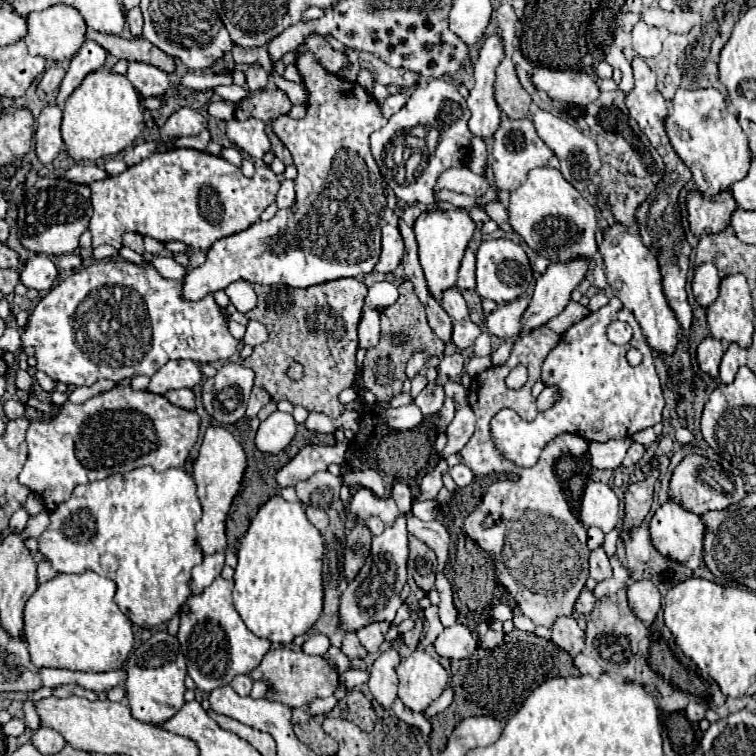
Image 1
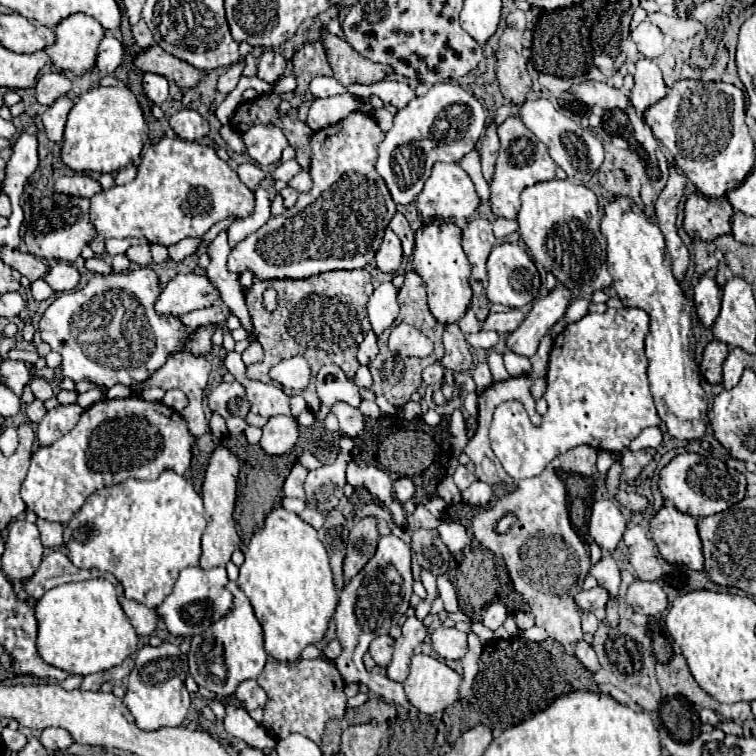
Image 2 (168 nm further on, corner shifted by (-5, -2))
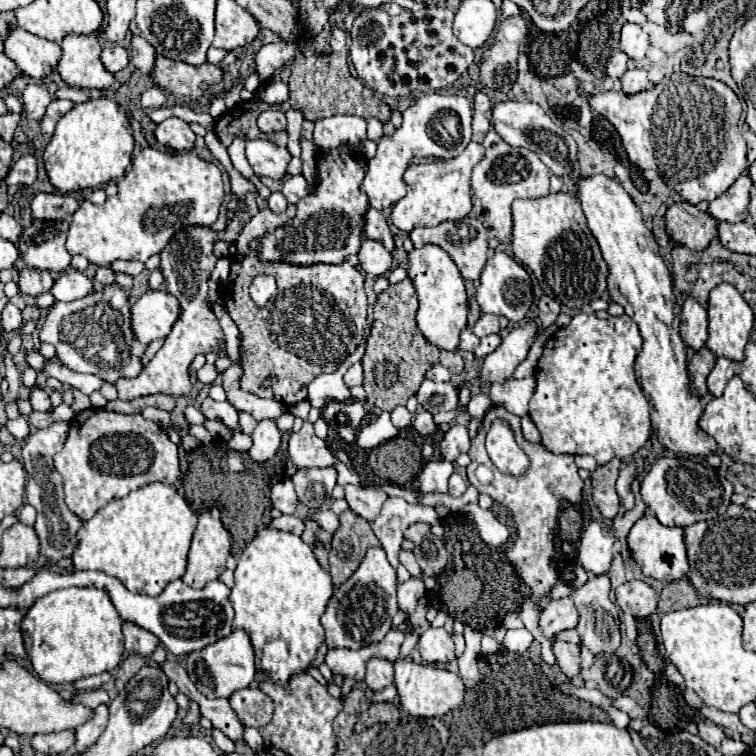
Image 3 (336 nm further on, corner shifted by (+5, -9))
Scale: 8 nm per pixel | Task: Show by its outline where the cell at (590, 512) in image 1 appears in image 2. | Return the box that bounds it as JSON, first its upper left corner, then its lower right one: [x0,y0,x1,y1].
[589,498,625,552]

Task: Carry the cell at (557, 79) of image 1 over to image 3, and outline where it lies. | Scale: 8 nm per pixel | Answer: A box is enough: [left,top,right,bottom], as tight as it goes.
[589,73,747,205]

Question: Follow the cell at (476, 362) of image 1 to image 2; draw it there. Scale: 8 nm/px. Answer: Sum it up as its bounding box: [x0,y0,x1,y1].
[471,362,493,394]

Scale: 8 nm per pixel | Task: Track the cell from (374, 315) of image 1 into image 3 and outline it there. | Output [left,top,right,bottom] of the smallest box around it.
[345,361,363,387]

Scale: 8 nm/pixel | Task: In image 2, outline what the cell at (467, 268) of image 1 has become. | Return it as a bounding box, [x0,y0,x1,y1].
[461,218,495,280]

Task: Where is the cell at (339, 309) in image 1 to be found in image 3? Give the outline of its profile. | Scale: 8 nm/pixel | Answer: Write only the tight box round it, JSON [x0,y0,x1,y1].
[223,241,367,407]

